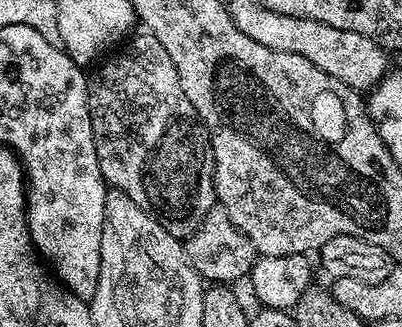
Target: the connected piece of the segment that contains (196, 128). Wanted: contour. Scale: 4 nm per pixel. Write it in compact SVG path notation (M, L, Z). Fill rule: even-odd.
M135 34L121 48L123 51L119 55L111 54L101 64L103 67L89 80L90 116L96 141L96 157L100 173L113 190L128 193L128 197L132 197L132 201L136 201L136 205L140 205L144 213L164 225L168 233L185 241L192 233L196 233L204 217L208 217L208 213L216 205L214 154L210 135L206 132L206 124L198 118L196 109L192 109L192 101L184 97L180 73L176 73L176 65L172 65L172 57L168 57L164 45L160 45L154 35L141 34Z

